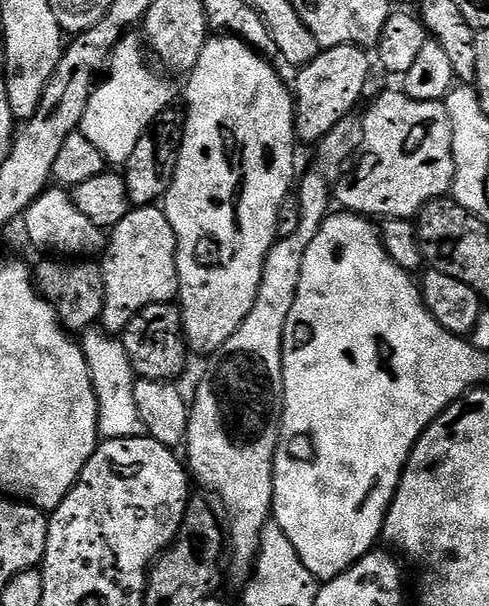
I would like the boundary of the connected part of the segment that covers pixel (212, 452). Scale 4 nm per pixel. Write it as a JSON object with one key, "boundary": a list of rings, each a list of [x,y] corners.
{"boundary":[[[348,118],[337,122],[333,130],[324,140],[319,141],[317,151],[319,157],[315,165],[297,180],[297,195],[301,218],[294,221],[288,236],[280,235],[269,250],[263,263],[261,286],[257,290],[257,302],[253,302],[253,310],[245,314],[245,322],[237,326],[236,332],[230,336],[229,342],[217,351],[210,353],[207,373],[199,380],[199,389],[195,392],[195,400],[190,401],[187,417],[187,439],[185,464],[190,475],[207,492],[212,492],[223,503],[227,511],[225,516],[225,536],[229,541],[229,576],[240,582],[250,577],[255,558],[259,555],[259,539],[263,528],[272,519],[271,503],[273,502],[273,470],[275,469],[275,451],[279,445],[279,425],[283,414],[283,331],[289,318],[289,310],[293,310],[293,302],[297,298],[297,286],[301,282],[301,262],[305,262],[305,250],[309,250],[309,242],[317,238],[317,230],[325,223],[333,208],[333,180],[327,175],[338,173],[343,163],[350,161],[359,151],[359,143],[363,140],[363,126],[358,119]]]}

